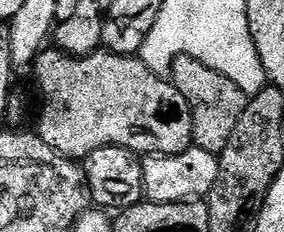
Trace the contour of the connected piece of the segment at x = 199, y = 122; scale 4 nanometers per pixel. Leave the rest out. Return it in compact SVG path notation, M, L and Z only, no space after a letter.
M181 56L173 62L170 80L190 104L194 120L192 141L195 149L218 156L224 151L226 144L230 144L230 136L234 136L234 128L238 128L238 120L242 120L242 112L246 112L248 107L249 95L244 94L242 88L234 84L234 80L209 70L195 58L187 56Z

